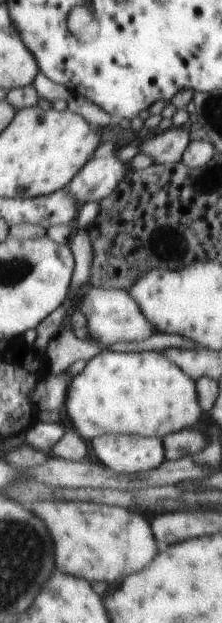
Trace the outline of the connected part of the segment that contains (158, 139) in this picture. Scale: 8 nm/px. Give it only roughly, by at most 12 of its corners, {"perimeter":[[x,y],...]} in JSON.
{"perimeter":[[171,127],[140,144],[154,163],[183,161],[190,147],[187,128]]}

